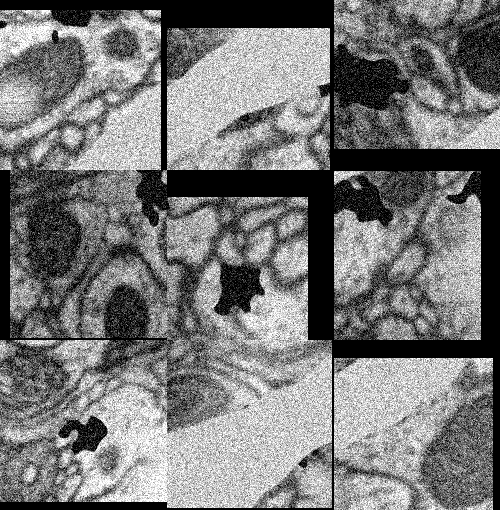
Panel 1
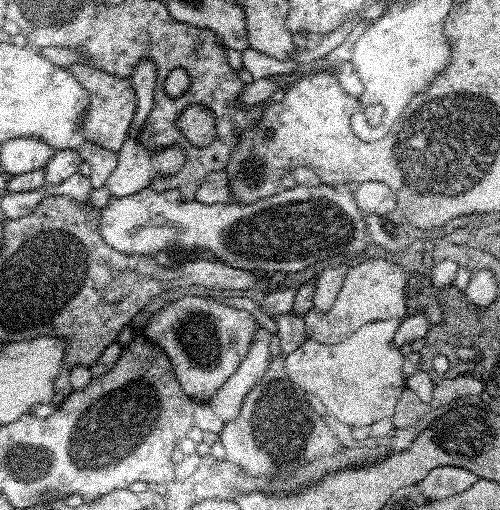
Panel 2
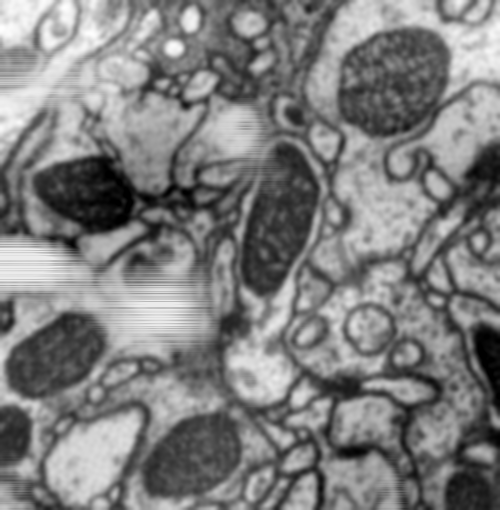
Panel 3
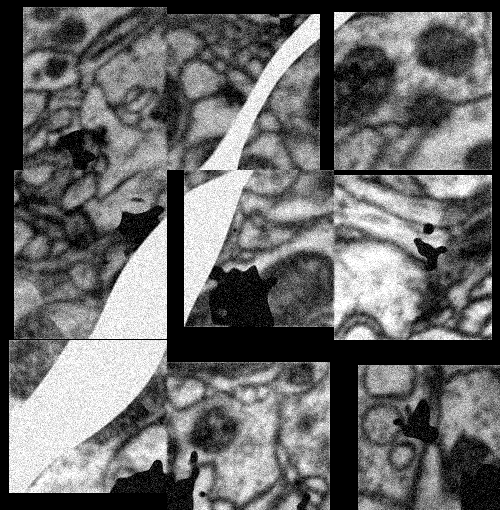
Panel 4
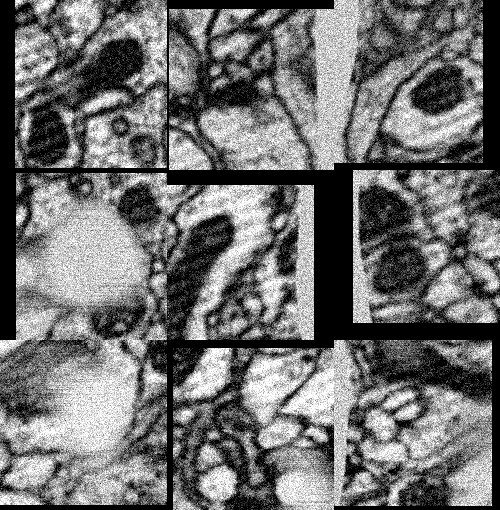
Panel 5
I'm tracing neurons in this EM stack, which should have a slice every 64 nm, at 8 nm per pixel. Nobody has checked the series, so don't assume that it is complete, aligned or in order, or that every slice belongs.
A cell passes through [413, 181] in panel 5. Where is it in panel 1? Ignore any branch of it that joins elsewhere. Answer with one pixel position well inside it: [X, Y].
[40, 149]

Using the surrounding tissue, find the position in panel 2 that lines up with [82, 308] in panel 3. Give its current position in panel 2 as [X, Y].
[167, 411]

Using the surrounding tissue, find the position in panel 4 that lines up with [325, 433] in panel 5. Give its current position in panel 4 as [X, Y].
[105, 149]

